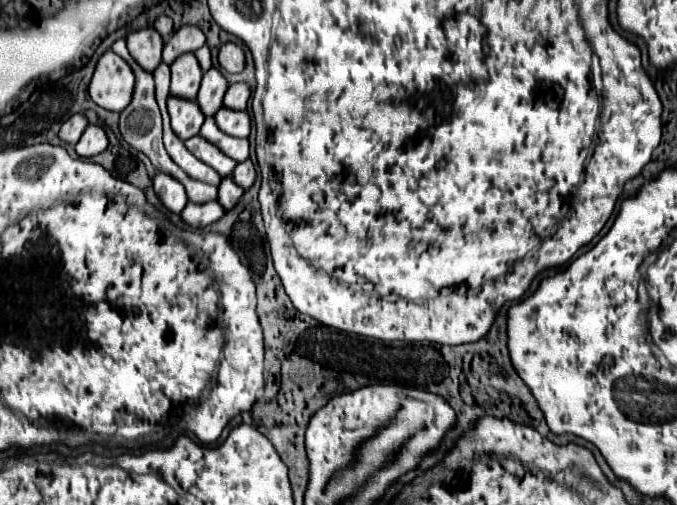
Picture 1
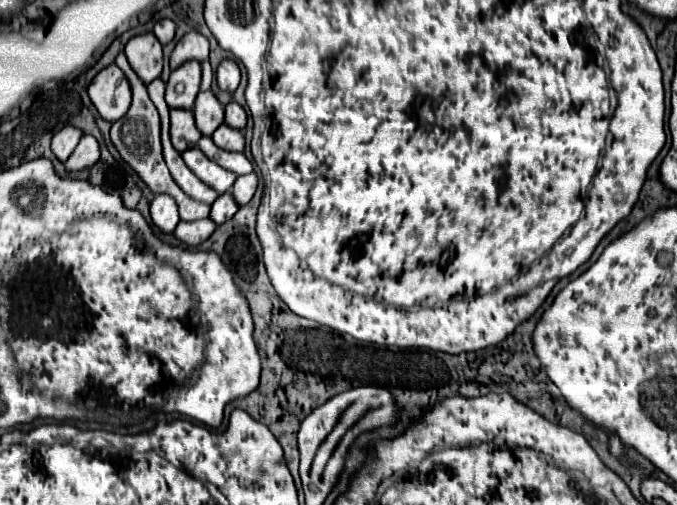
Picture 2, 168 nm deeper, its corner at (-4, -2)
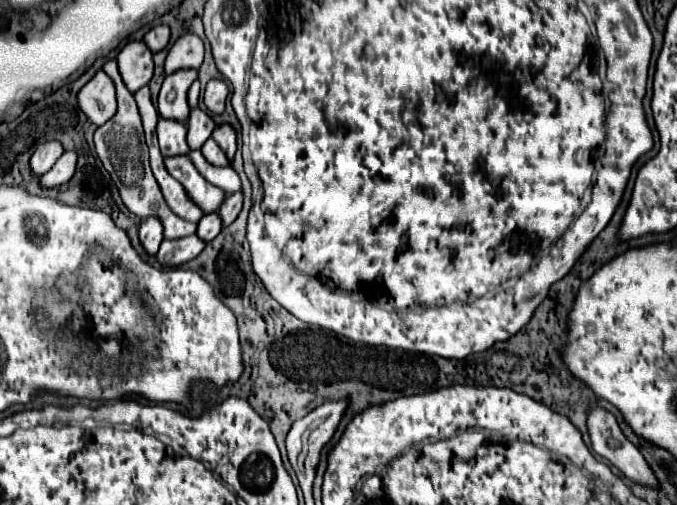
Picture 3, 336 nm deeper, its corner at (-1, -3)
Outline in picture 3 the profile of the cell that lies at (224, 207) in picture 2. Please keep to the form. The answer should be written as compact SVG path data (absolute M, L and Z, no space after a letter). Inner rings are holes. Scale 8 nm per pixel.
M217 213L203 215L203 219L197 225L197 237L205 239L205 243L215 239L219 235L219 231L221 231L221 217Z

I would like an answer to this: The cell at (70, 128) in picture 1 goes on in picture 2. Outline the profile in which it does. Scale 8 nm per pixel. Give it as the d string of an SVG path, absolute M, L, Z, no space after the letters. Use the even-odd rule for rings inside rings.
M64 126L60 132L54 134L52 138L52 152L66 162L66 158L70 158L70 154L74 152L74 148L78 146L82 138L82 130L76 126Z

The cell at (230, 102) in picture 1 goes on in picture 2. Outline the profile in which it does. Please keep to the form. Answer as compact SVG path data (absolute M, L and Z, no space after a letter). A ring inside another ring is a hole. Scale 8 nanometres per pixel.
M236 102L226 104L224 122L228 126L232 126L232 128L244 128L246 126L246 110L240 104L236 104Z

